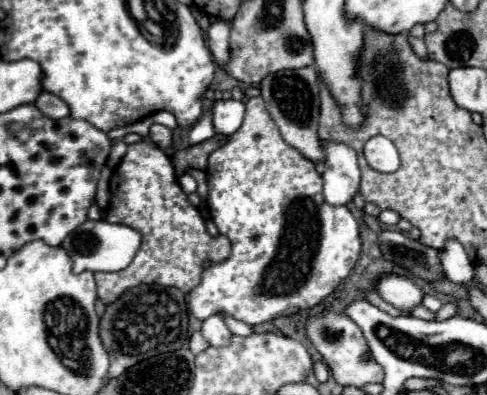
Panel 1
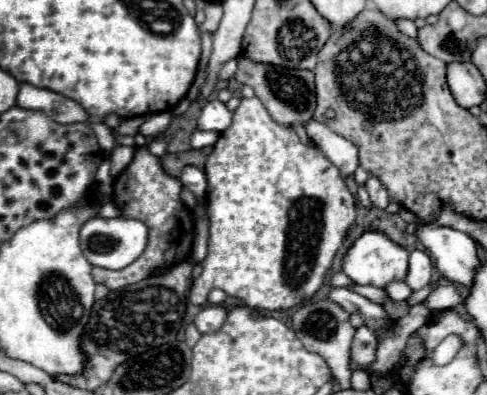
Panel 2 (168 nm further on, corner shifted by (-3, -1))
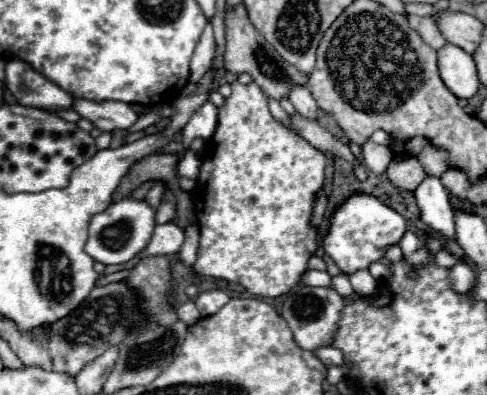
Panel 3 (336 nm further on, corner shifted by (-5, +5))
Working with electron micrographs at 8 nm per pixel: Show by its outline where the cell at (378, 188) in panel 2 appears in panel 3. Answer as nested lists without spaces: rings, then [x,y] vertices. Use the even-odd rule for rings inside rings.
[[[367,140],[363,144],[363,162],[367,164],[367,168],[373,176],[383,176],[389,168],[391,160],[393,160],[391,148],[379,148],[379,144],[375,144],[371,140]]]

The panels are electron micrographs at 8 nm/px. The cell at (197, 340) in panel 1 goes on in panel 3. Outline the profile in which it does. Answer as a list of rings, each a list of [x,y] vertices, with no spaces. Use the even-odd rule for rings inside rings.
[[[187,302],[187,304],[177,306],[177,316],[179,316],[179,320],[185,322],[187,326],[197,324],[197,320],[201,318],[201,316],[199,316],[199,310],[197,310],[197,306],[195,306],[193,302]]]

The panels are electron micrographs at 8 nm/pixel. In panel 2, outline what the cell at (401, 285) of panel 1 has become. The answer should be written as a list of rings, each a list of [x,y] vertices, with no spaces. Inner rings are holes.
[[[365,230],[345,252],[343,256],[343,268],[341,272],[347,274],[355,284],[371,284],[377,288],[383,288],[391,280],[403,280],[407,274],[407,260],[409,252],[393,242],[385,232],[379,230]]]

